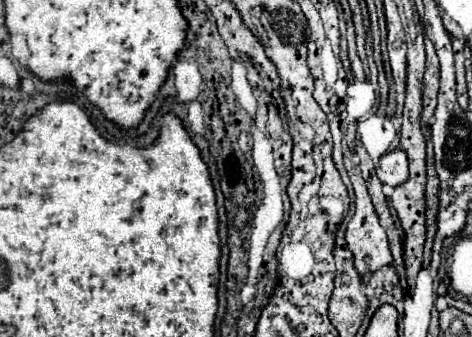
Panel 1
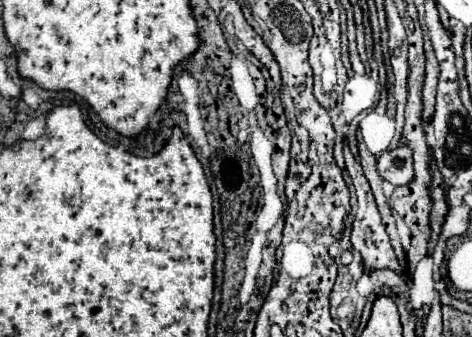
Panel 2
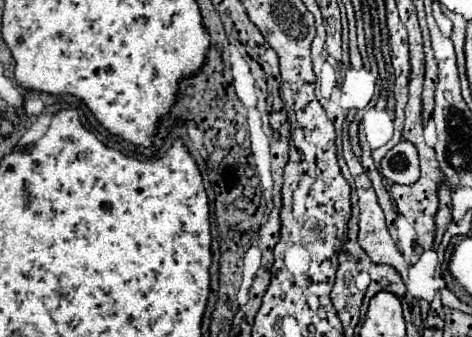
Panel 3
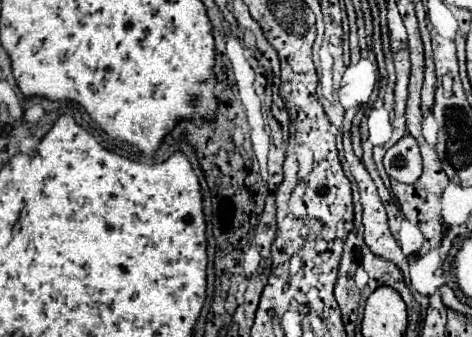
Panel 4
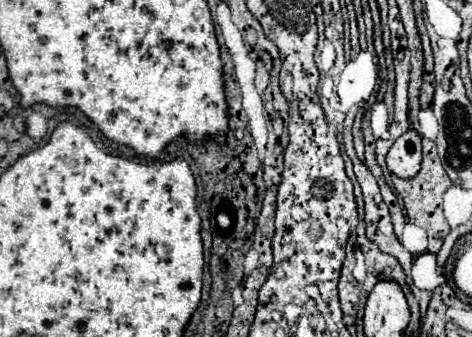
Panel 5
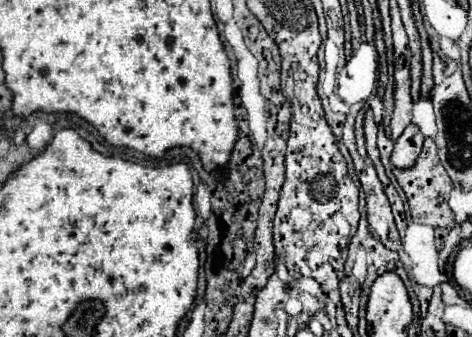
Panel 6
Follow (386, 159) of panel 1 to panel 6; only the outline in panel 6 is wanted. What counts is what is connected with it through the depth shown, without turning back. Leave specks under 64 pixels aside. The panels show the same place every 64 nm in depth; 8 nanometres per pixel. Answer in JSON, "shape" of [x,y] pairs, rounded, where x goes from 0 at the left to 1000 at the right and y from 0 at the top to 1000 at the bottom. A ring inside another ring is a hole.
{"shape":[[[869,368],[856,398],[839,415],[826,481],[835,499],[873,499],[881,487],[881,463],[890,463],[898,404],[886,386],[886,374]]]}

